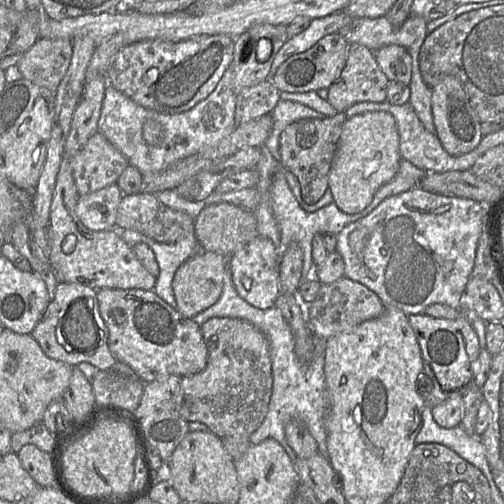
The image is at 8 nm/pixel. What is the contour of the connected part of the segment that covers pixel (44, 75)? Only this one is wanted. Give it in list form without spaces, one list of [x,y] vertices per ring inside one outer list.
[[[39,38],[24,52],[17,66],[22,79],[56,92],[70,66],[72,53],[71,39]]]

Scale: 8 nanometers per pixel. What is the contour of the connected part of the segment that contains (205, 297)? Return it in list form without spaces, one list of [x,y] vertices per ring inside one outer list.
[[[202,251],[187,259],[176,271],[172,281],[177,311],[185,318],[194,317],[198,313],[214,305],[223,290],[223,281],[228,258],[216,252]]]

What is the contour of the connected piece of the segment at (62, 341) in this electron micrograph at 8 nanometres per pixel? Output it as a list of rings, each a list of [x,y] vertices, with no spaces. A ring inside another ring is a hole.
[[[58,282],[54,298],[31,336],[48,357],[70,366],[88,362],[99,370],[111,370],[117,361],[108,347],[108,329],[99,311],[97,290],[82,284]]]

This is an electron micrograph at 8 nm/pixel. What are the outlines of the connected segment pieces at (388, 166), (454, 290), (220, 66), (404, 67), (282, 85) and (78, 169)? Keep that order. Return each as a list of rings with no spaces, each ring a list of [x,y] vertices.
[[[385,111],[354,115],[344,122],[331,164],[328,189],[333,202],[346,214],[363,211],[378,189],[391,181],[401,160],[398,129],[394,117]]]
[[[412,188],[406,192],[384,199],[366,217],[346,225],[340,233],[338,233],[336,252],[338,252],[344,260],[344,277],[358,282],[373,291],[381,299],[386,308],[399,309],[407,316],[423,314],[425,309],[432,304],[445,304],[454,309],[459,309],[462,294],[466,289],[466,285],[475,266],[476,251],[482,231],[485,206],[485,204],[481,204],[472,199],[431,193],[421,188]]]
[[[200,35],[179,42],[151,39],[129,44],[113,58],[107,72],[110,85],[136,104],[160,113],[178,114],[205,99],[233,59],[234,38]]]
[[[387,45],[374,52],[381,71],[389,81],[409,86],[411,81],[411,57],[400,45]]]
[[[331,33],[322,37],[308,50],[293,54],[269,77],[278,90],[301,93],[327,89],[341,74],[347,59],[349,43],[339,34]]]
[[[100,132],[94,133],[73,161],[73,177],[79,195],[116,184],[128,159]]]

